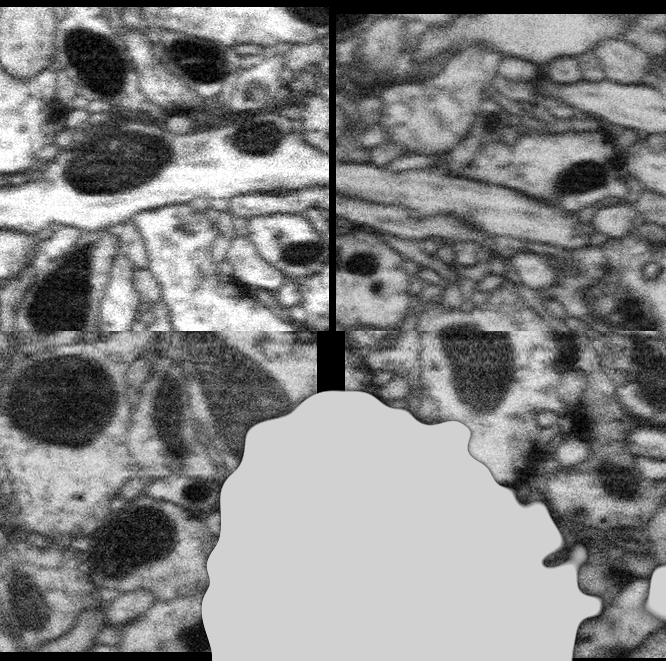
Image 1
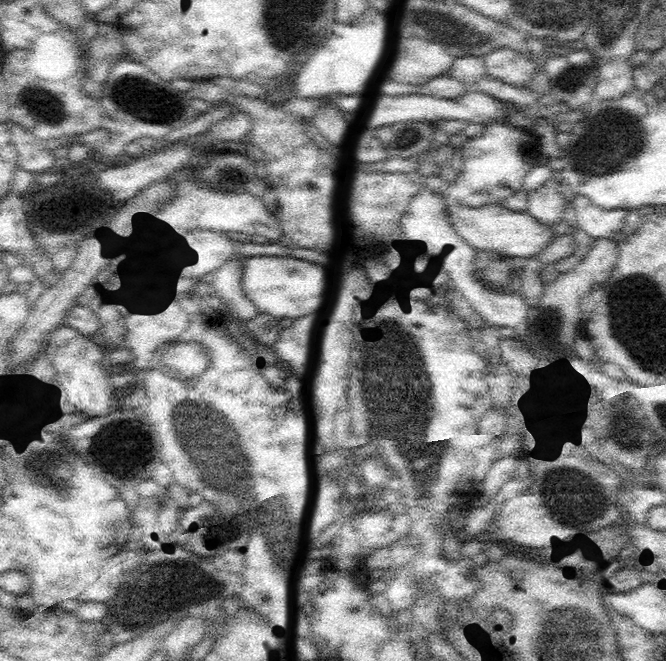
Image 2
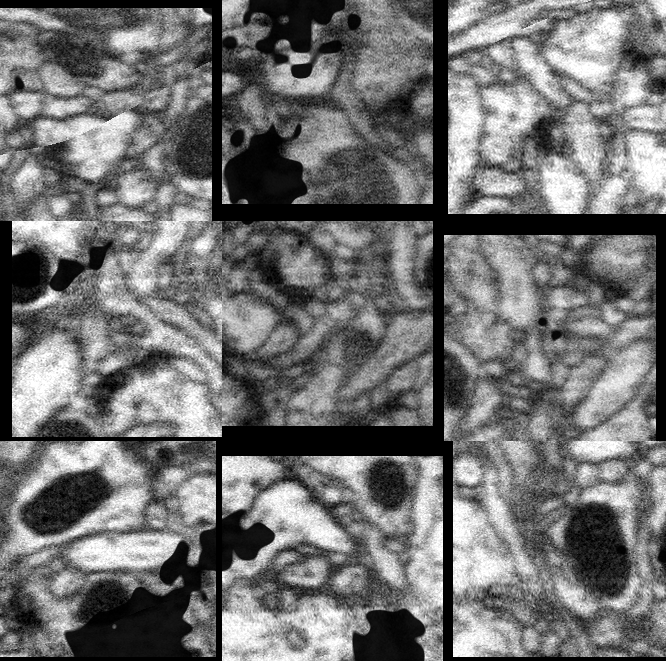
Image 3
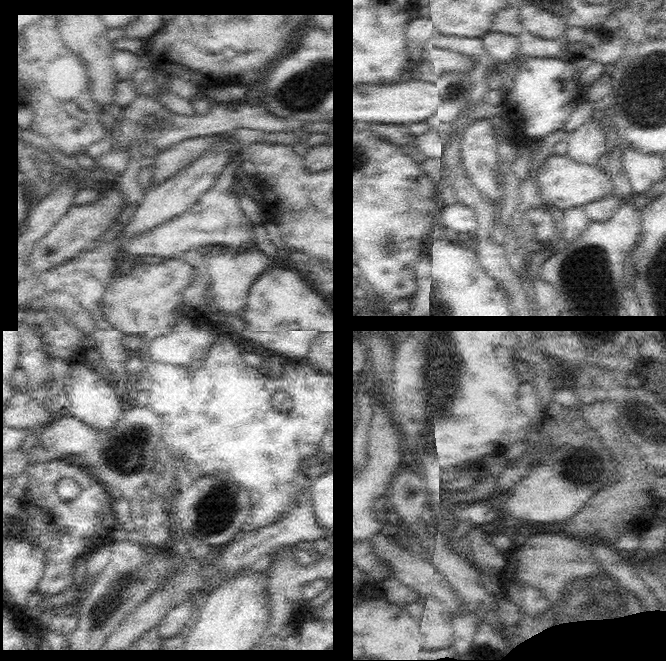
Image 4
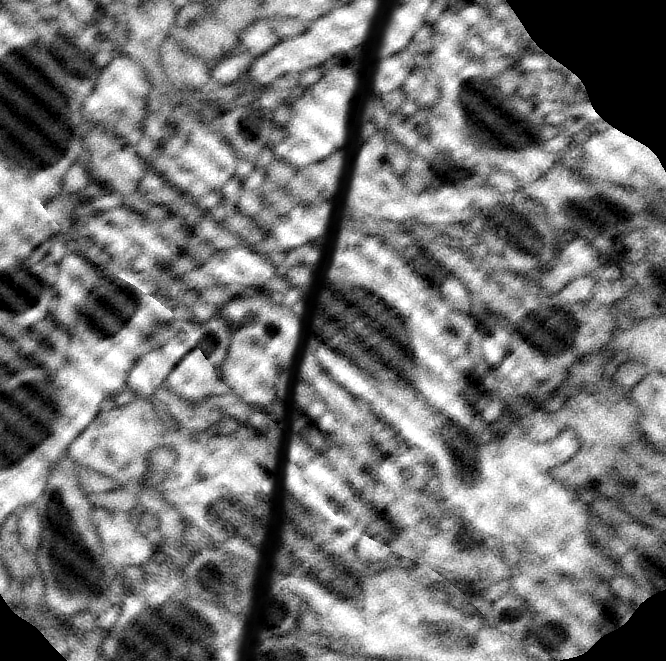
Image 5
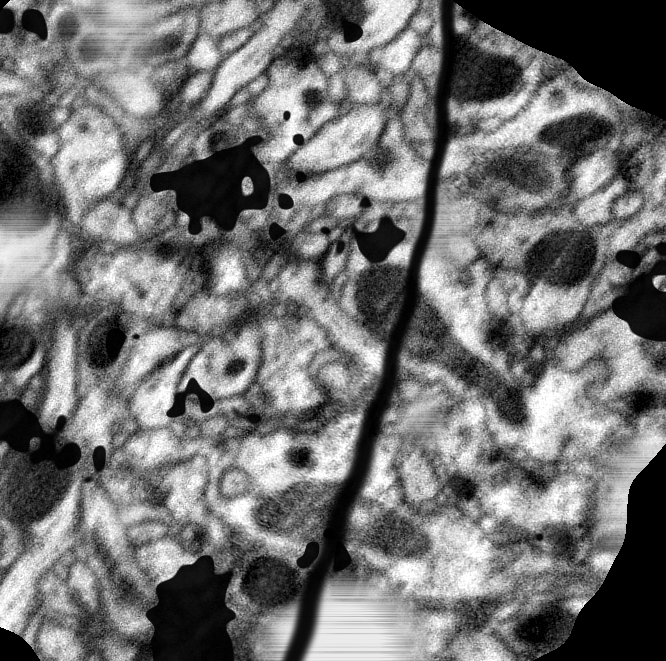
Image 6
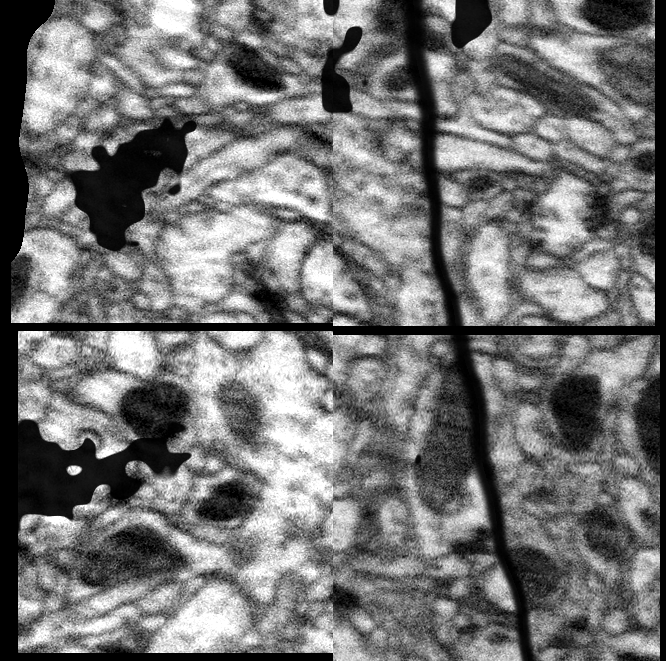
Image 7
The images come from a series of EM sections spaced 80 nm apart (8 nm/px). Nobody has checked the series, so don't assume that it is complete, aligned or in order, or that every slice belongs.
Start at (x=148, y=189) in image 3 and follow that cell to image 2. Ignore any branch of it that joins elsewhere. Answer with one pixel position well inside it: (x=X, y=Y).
(x=547, y=205)

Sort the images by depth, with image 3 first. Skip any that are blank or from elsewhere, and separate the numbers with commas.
3, 4, 7, 2, 6, 5, 1

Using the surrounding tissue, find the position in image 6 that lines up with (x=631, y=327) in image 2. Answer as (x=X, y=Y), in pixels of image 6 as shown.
(x=466, y=84)

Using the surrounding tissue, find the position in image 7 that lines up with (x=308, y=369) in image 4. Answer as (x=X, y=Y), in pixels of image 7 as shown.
(x=345, y=389)

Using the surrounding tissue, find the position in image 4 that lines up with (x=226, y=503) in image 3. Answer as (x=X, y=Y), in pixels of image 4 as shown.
(x=223, y=296)

